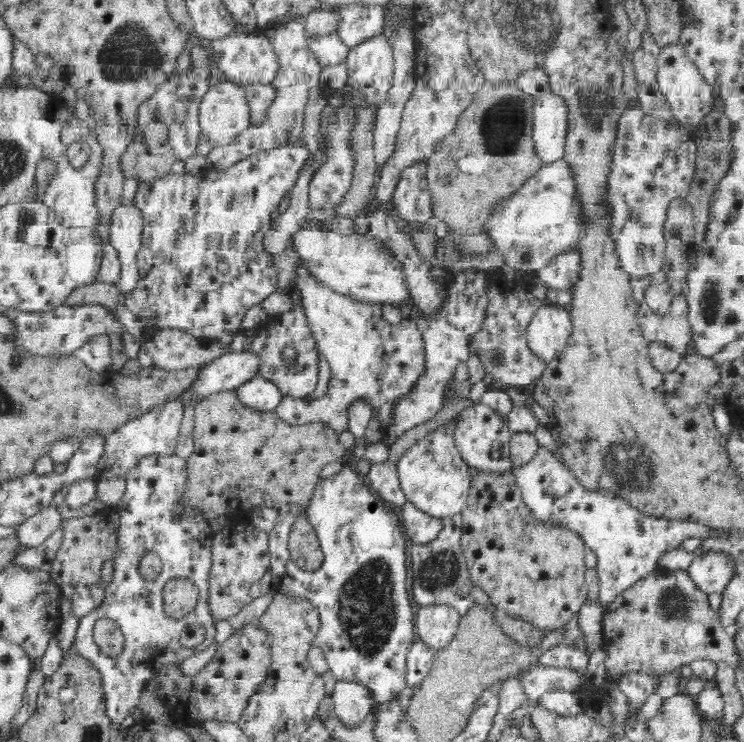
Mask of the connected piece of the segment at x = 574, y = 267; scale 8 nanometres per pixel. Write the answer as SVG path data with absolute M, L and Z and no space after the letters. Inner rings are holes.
M578 250L560 253L548 263L548 266L536 272L536 285L543 284L547 288L566 290L580 280L581 270L581 254Z

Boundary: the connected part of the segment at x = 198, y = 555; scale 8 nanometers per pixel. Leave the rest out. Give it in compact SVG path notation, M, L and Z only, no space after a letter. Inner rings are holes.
M154 455L141 458L124 478L127 488L117 505L118 548L112 558L112 580L106 586L102 604L92 610L90 618L82 617L77 627L74 647L102 675L107 715L116 723L129 722L132 710L140 702L140 692L161 668L180 664L189 656L206 650L214 641L216 623L208 607L208 572L215 532L201 510L181 506L190 485L187 466L187 459L178 455ZM146 553L158 555L162 563L161 572L153 581L146 580L139 571L140 561ZM172 579L192 581L199 590L194 610L178 619L168 616L164 608L163 588ZM97 618L110 618L120 626L124 643L116 658L101 653L94 642L92 633ZM192 624L206 630L205 639L196 647L183 647L180 643L182 630Z

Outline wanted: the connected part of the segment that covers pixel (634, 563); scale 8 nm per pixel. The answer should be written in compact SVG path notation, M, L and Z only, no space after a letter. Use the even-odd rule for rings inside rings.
M539 447L537 455L528 464L512 471L520 488L520 496L536 520L560 525L576 533L584 547L596 554L598 601L603 606L614 602L617 595L628 590L635 582L661 569L659 560L662 556L671 550L680 549L689 538L725 536L694 521L648 515L634 508L625 498L608 491L587 490L564 463L560 451L556 454L548 448Z

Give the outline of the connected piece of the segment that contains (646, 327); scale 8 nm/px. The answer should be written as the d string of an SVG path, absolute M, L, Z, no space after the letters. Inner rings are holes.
M632 278L633 297L638 301L636 318L642 334L649 342L666 343L670 349L674 349L684 356L692 342L692 331L688 320L689 304L685 291L674 296L668 312L664 316L655 314L644 301L646 288L653 284L650 278Z

